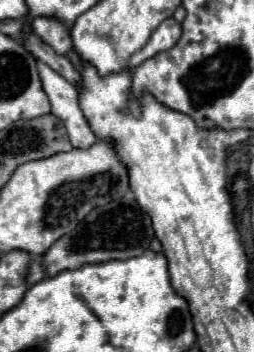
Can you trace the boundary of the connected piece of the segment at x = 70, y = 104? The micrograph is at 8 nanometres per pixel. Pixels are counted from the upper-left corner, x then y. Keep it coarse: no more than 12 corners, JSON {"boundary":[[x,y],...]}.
{"boundary":[[37,60],[53,114],[75,148],[97,136],[79,108],[79,92]]}

